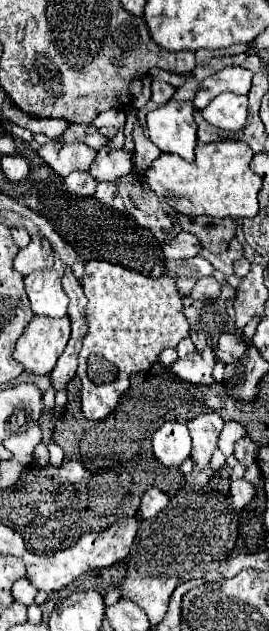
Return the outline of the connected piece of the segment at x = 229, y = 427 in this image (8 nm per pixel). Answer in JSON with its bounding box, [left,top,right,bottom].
[219,420,247,456]

